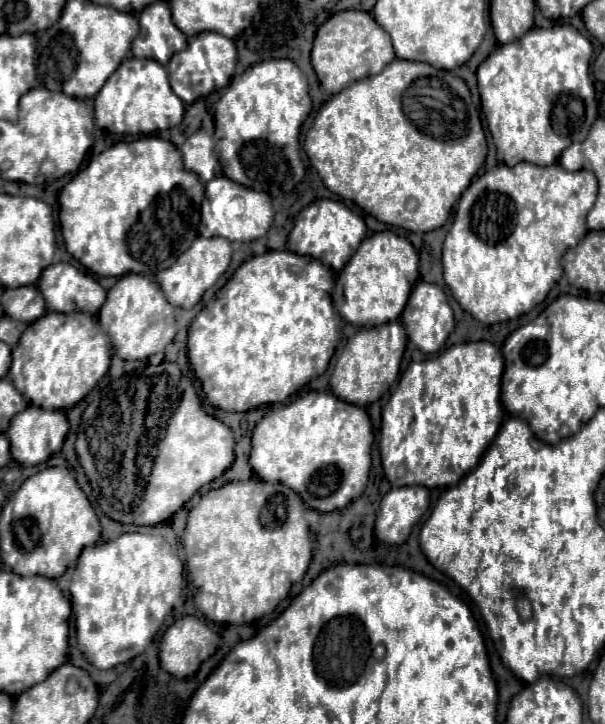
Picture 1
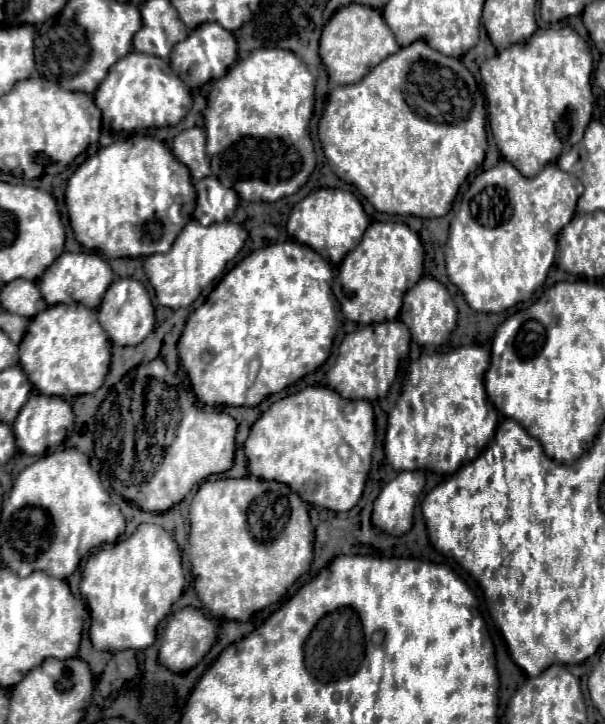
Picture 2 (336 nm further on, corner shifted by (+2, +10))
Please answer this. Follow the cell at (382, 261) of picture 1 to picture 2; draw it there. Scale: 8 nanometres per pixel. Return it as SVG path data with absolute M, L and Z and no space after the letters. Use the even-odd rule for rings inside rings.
M374 222L362 242L342 260L332 291L348 320L368 326L394 320L400 312L404 294L422 278L424 248L416 232L402 222Z

